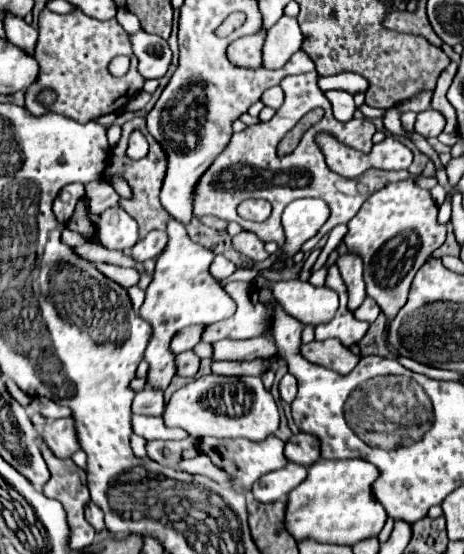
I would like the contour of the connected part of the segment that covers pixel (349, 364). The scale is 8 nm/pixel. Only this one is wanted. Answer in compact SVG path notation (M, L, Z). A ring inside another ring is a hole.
M314 340L310 344L302 344L300 354L312 364L326 366L340 374L352 372L360 360L360 356L352 354L344 344L340 344L340 340L324 340L324 342Z

